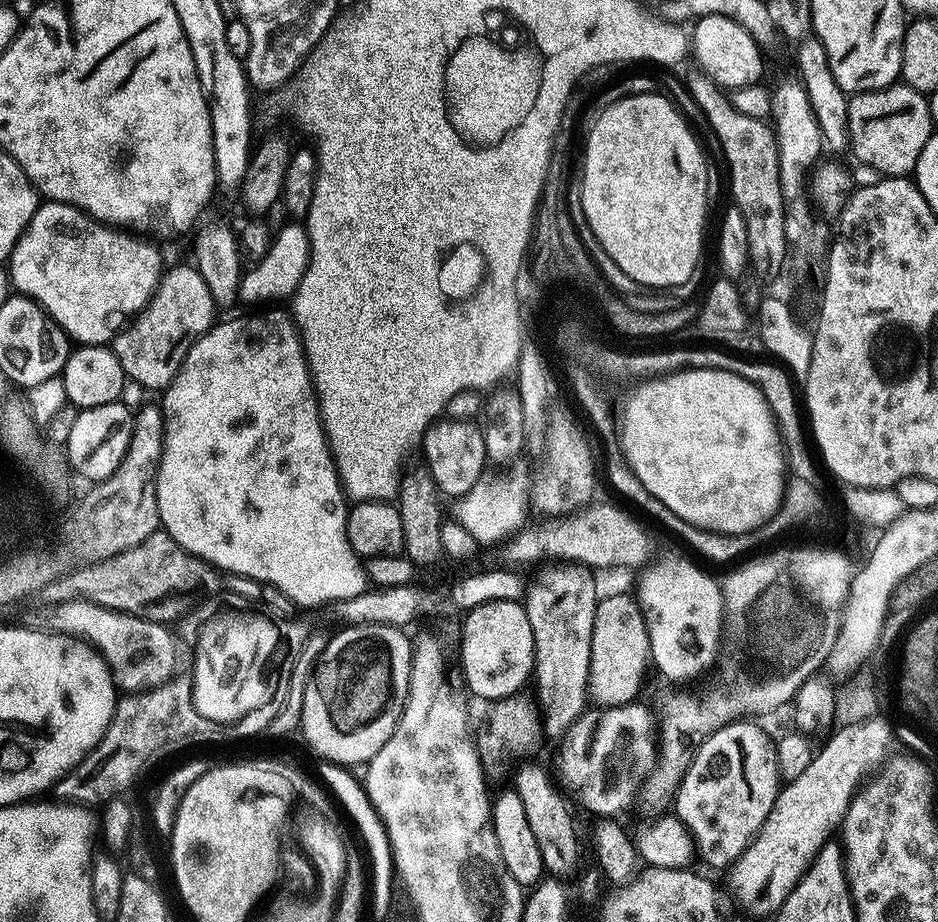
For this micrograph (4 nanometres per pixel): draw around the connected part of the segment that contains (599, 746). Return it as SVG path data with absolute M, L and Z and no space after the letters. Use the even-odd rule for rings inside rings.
M640 702L604 708L601 713L588 747L588 773L582 789L584 804L593 812L593 817L614 818L618 812L626 811L643 790L644 783L651 781L658 761L658 734L653 713L651 716Z

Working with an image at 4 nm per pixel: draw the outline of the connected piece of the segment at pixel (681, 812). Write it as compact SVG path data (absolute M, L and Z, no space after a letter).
M734 720L699 741L697 748L700 749L685 767L680 787L674 793L675 816L688 827L695 845L702 846L699 859L704 859L712 868L727 869L735 864L739 856L748 849L748 843L754 839L757 830L766 822L776 801L778 783L776 784L776 764L772 761L772 748L768 745L768 738L763 730L756 724L748 723L756 722Z

